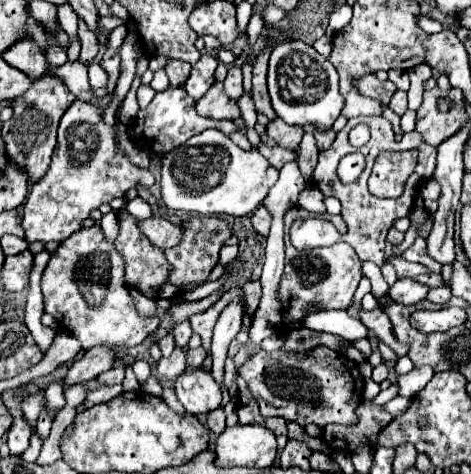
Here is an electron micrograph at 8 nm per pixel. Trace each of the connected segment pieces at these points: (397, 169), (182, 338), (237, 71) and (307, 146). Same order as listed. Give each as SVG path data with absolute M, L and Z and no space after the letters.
M383 151L373 165L369 191L375 197L399 197L409 175L415 171L419 153L413 151Z
M183 321L181 325L177 325L175 327L175 343L179 345L179 347L185 347L187 343L189 343L189 339L191 339L191 335L193 335L193 329L191 329L191 323L189 321Z
M231 65L229 67L229 75L225 79L225 93L231 99L239 99L243 93L243 73L239 65Z
M305 132L298 148L297 162L306 181L309 181L312 177L318 162L318 155L319 152L313 132Z

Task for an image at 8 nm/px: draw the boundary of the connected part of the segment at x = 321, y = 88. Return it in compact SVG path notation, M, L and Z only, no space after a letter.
M303 41L277 43L269 59L269 95L275 113L289 125L329 129L341 113L339 73L331 61Z

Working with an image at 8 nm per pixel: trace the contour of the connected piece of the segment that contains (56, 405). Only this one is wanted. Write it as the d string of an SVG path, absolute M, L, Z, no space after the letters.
M51 381L51 385L45 391L47 391L47 405L51 405L51 409L61 409L65 405L61 381Z

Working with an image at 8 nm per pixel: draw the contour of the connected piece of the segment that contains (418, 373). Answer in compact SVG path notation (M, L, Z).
M419 367L419 369L409 371L407 375L401 375L397 379L399 395L413 399L413 395L417 395L431 381L431 377L433 377L433 369L427 369L427 367Z

